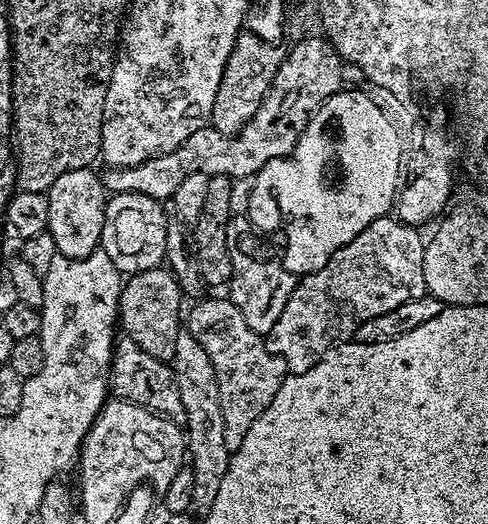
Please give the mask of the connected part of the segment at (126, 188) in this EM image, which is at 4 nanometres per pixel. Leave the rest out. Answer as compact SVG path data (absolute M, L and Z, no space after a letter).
M323 35L302 37L296 46L284 54L282 67L270 83L270 91L262 99L262 107L254 111L254 119L242 127L235 137L222 135L216 129L205 127L194 131L186 143L174 147L166 155L158 155L146 163L131 165L125 169L115 167L103 174L104 188L109 194L137 193L150 195L155 201L167 202L178 191L179 185L186 180L186 175L204 173L208 177L256 177L267 170L273 163L287 158L296 152L300 136L308 128L308 122L334 94L345 88L345 62L340 52Z

